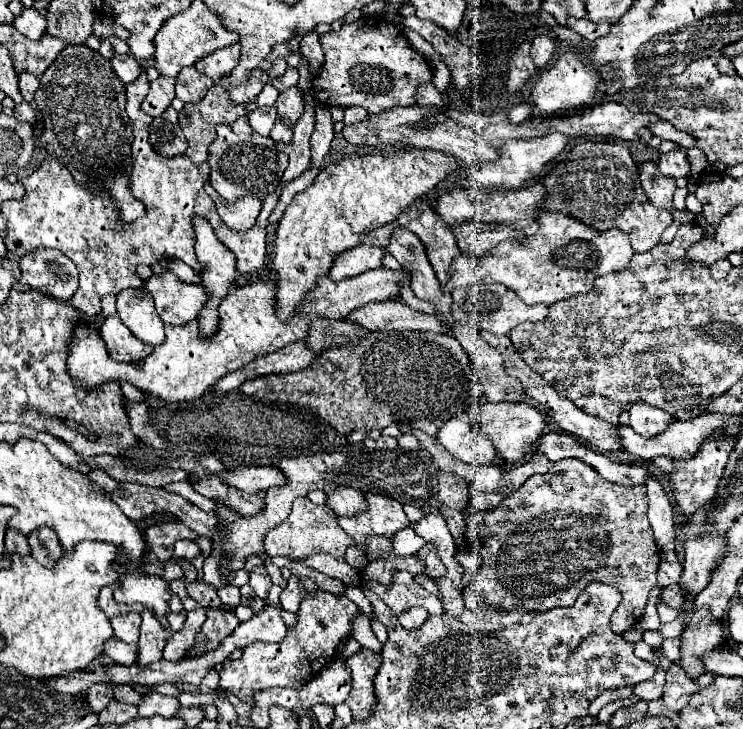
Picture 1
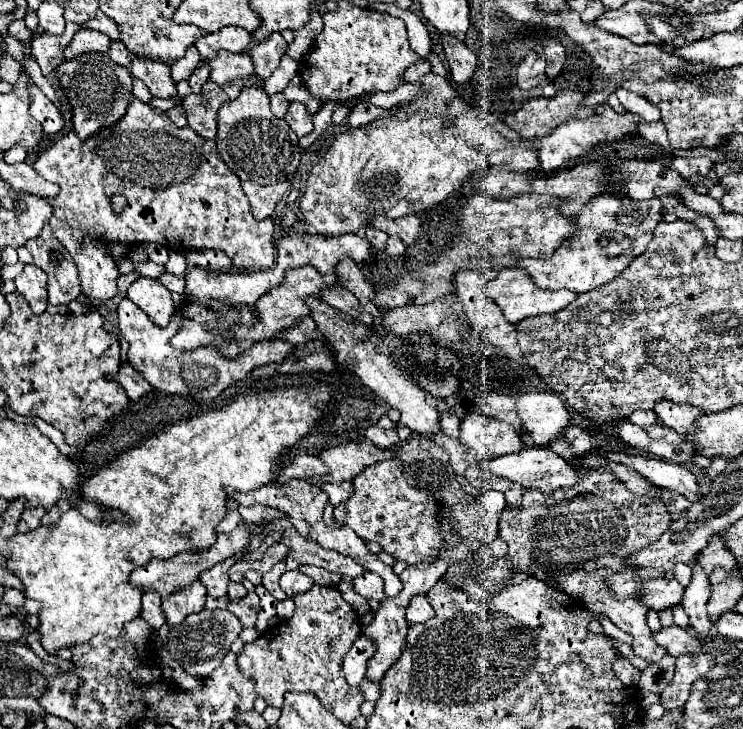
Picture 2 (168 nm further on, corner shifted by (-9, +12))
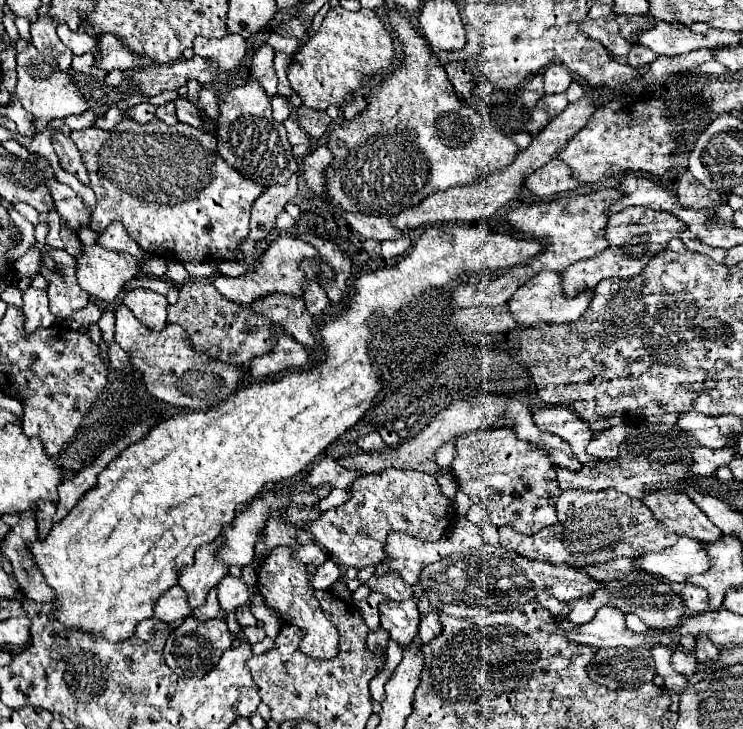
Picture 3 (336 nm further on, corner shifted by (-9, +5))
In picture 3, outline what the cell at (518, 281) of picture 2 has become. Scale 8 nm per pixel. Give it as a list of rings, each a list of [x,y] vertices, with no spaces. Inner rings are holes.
[[[540,271],[534,279],[520,285],[512,299],[508,299],[510,313],[518,325],[536,325],[536,323],[572,323],[580,319],[580,315],[586,311],[590,303],[590,291],[578,293],[578,297],[568,299],[564,291],[560,289],[560,275],[554,271]]]

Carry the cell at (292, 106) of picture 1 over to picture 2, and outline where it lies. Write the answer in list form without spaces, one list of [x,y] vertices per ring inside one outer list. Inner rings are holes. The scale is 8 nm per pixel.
[[[292,102],[292,104],[290,104],[288,114],[284,116],[284,120],[290,124],[290,128],[294,130],[294,134],[296,134],[298,138],[312,132],[312,116],[310,116],[310,112],[306,110],[306,106],[300,104],[300,102]]]

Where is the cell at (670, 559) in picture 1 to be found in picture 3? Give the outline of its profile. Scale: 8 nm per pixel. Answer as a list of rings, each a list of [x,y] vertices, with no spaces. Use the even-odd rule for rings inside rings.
[[[686,583],[686,585],[682,587],[680,597],[684,599],[684,605],[686,605],[690,611],[700,613],[700,611],[706,611],[706,609],[708,609],[708,595],[706,595],[706,591],[704,591],[702,587],[696,587],[696,585],[692,585],[692,583]]]

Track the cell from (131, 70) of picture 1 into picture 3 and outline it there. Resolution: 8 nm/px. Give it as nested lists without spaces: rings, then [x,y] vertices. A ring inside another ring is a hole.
[[[178,95],[178,99],[174,99],[174,105],[176,105],[178,121],[188,123],[188,125],[192,125],[192,127],[196,127],[196,129],[200,129],[200,127],[202,127],[202,119],[200,119],[200,115],[198,115],[196,105],[192,105],[186,97]]]

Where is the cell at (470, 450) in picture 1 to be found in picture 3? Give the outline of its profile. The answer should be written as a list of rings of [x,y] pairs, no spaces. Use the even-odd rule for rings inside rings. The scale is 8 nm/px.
[[[484,429],[456,439],[458,455],[452,473],[464,493],[486,511],[498,513],[498,527],[510,525],[518,533],[532,535],[556,523],[556,501],[560,495],[556,467],[546,451],[516,439],[512,429]],[[540,489],[540,491],[538,491]]]

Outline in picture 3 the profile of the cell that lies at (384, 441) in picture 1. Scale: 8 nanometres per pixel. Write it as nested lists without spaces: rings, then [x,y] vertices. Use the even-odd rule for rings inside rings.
[[[370,433],[366,437],[360,437],[358,441],[358,447],[364,449],[364,451],[388,451],[390,447],[382,441],[382,437],[378,433]]]

